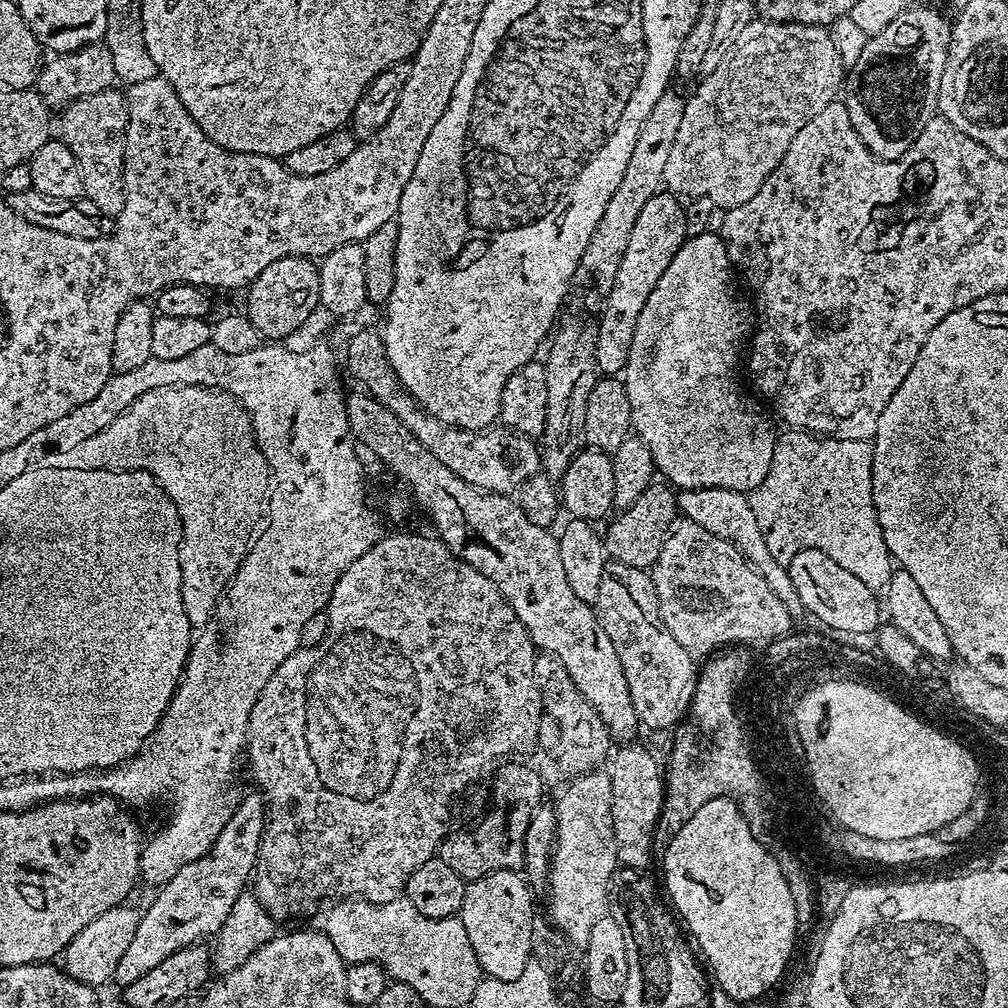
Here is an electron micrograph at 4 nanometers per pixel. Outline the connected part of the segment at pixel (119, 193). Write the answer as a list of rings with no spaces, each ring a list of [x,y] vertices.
[[[115,87],[102,90],[98,94],[90,94],[69,108],[63,109],[60,116],[59,139],[74,154],[74,162],[78,162],[78,174],[82,178],[83,199],[93,204],[101,217],[115,218],[124,205],[124,135],[128,121],[128,106],[123,91],[116,92]]]

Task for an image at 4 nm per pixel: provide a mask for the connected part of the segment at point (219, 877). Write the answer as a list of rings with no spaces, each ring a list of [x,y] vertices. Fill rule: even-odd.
[[[245,795],[241,799],[228,823],[228,833],[217,838],[209,855],[184,864],[176,876],[155,893],[157,896],[152,909],[141,915],[138,934],[134,934],[130,950],[126,950],[126,954],[122,954],[122,962],[118,962],[114,977],[117,985],[123,986],[142,978],[142,974],[154,970],[158,962],[193,943],[199,937],[196,935],[200,927],[211,916],[216,922],[223,922],[230,914],[235,899],[245,887],[244,875],[258,864],[260,839],[266,827],[266,804],[259,795],[256,796]],[[236,832],[244,832],[244,840]]]

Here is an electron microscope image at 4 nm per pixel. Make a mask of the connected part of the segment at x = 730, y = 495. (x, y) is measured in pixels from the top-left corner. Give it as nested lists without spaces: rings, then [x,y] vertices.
[[[685,488],[677,495],[676,506],[683,519],[702,526],[702,530],[710,530],[714,538],[729,540],[746,557],[750,566],[754,566],[754,570],[766,578],[766,586],[774,590],[778,602],[782,602],[788,612],[796,614],[801,611],[798,590],[794,590],[794,582],[790,582],[787,567],[770,554],[762,526],[758,526],[758,518],[754,518],[754,510],[748,505],[745,493],[725,488]]]

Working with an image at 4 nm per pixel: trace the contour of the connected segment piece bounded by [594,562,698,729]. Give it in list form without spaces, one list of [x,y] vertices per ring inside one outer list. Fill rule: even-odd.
[[[608,562],[608,563],[605,563],[605,566],[604,566],[604,569],[603,569],[603,570],[602,570],[602,583],[601,583],[601,584],[599,584],[599,586],[598,586],[598,598],[597,598],[597,599],[596,599],[596,603],[595,603],[595,605],[594,605],[594,607],[595,607],[595,610],[596,610],[596,617],[597,617],[597,618],[598,618],[598,622],[599,622],[599,623],[600,623],[600,625],[601,625],[601,626],[602,626],[602,630],[606,630],[606,634],[607,634],[607,636],[609,636],[609,637],[610,637],[610,643],[611,643],[611,644],[612,644],[612,645],[613,645],[613,646],[614,646],[614,650],[618,650],[618,662],[622,662],[622,670],[623,670],[623,671],[624,671],[624,674],[625,674],[625,676],[626,676],[626,686],[630,686],[630,698],[631,698],[631,699],[632,699],[632,701],[633,701],[633,702],[634,702],[634,710],[635,710],[635,711],[636,711],[636,718],[637,718],[637,721],[639,721],[639,723],[640,723],[640,724],[641,724],[641,725],[643,725],[643,727],[644,727],[644,724],[645,724],[645,726],[646,726],[646,727],[648,727],[648,728],[668,728],[668,727],[669,727],[669,728],[668,728],[668,729],[671,729],[671,728],[672,728],[672,727],[673,727],[673,726],[675,726],[675,725],[677,725],[677,724],[679,724],[679,723],[680,723],[680,721],[681,721],[681,720],[683,720],[683,719],[684,719],[684,716],[685,716],[685,714],[686,714],[686,713],[687,713],[687,712],[688,712],[688,707],[689,707],[689,706],[690,706],[690,702],[691,702],[691,701],[692,701],[692,695],[693,695],[693,694],[694,694],[694,686],[695,686],[695,685],[696,685],[696,678],[697,678],[697,675],[698,675],[698,664],[697,664],[697,661],[696,661],[696,660],[695,660],[695,659],[694,659],[694,658],[693,658],[693,657],[692,657],[692,655],[690,655],[690,653],[689,653],[689,652],[687,652],[687,651],[686,651],[686,650],[682,650],[682,646],[678,646],[678,642],[674,642],[674,634],[670,634],[670,630],[666,630],[666,626],[665,626],[665,625],[664,625],[664,623],[663,623],[663,622],[662,622],[662,618],[661,618],[661,617],[660,617],[660,607],[659,607],[659,606],[658,606],[658,594],[657,594],[657,593],[656,593],[656,591],[655,591],[655,590],[654,590],[654,582],[653,582],[653,581],[652,581],[652,578],[651,578],[651,575],[649,575],[649,573],[648,573],[648,572],[647,572],[647,571],[645,571],[645,569],[643,569],[643,568],[635,568],[635,567],[634,567],[634,566],[626,566],[626,565],[625,565],[625,564],[617,564],[617,563],[615,563],[615,562]],[[660,650],[682,650],[682,651],[681,651],[681,652],[680,652],[680,670],[670,670],[670,672],[672,672],[672,674],[668,674],[668,664],[666,664],[666,662],[672,662],[672,658],[676,658],[676,656],[674,656],[674,654],[666,654],[666,652],[660,652]]]

